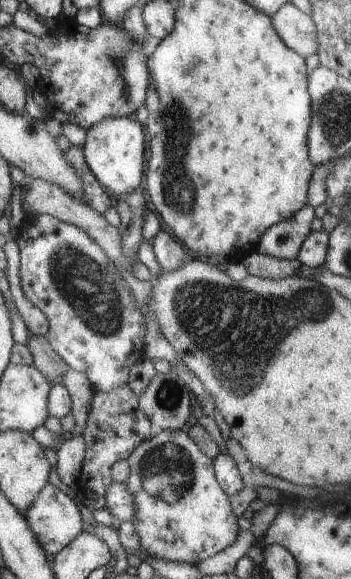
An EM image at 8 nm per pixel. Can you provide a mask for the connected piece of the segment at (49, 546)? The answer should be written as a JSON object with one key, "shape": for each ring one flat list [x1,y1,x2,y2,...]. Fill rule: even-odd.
{"shape":[[47,483,27,509,26,521,34,532,36,539,47,554,57,554,64,549,83,530,83,518,76,502,63,490]]}

